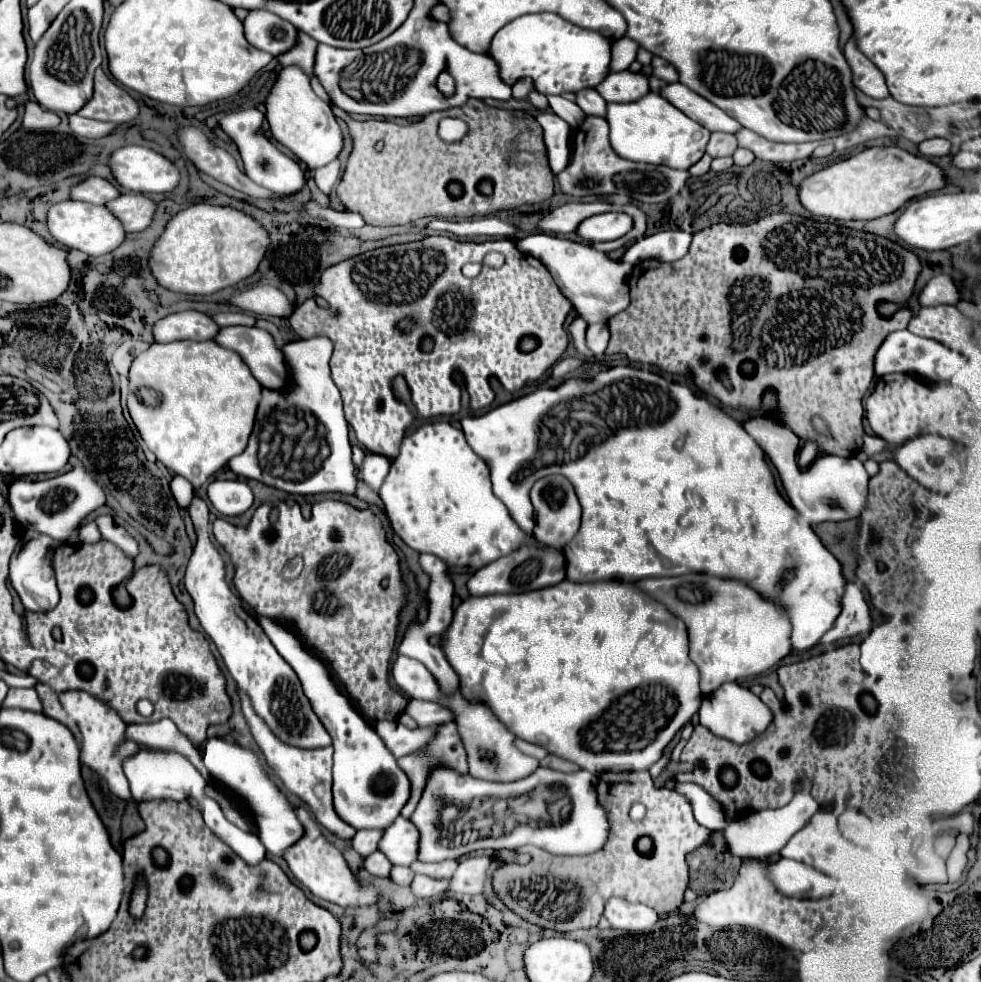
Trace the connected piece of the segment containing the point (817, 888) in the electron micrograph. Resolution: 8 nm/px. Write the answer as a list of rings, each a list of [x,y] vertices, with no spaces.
[[[780,858],[768,866],[768,878],[784,896],[822,898],[832,894],[834,882],[822,872],[788,858]]]

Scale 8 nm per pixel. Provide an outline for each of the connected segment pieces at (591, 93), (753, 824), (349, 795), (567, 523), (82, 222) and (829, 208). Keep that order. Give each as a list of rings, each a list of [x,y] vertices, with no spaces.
[[[584,88],[576,94],[576,104],[582,108],[586,116],[604,116],[606,114],[606,102],[594,88]]]
[[[800,783],[796,786],[794,798],[784,808],[758,810],[758,812],[752,812],[748,816],[740,818],[740,820],[730,822],[722,830],[724,840],[728,844],[728,852],[732,856],[742,858],[742,860],[746,860],[746,858],[748,860],[764,860],[764,858],[770,858],[770,856],[778,854],[786,846],[786,842],[792,838],[792,834],[796,834],[798,830],[802,830],[818,810],[820,810],[820,806],[812,798],[812,794],[808,791],[808,786]]]
[[[334,766],[334,810],[356,830],[388,828],[410,796],[410,782],[398,766]]]
[[[546,476],[546,478],[540,478],[532,486],[530,498],[534,504],[534,512],[536,512],[536,526],[534,526],[536,540],[550,548],[562,550],[580,528],[580,510],[582,508],[578,504],[572,484],[564,476]]]
[[[74,200],[58,202],[48,210],[48,232],[60,246],[80,250],[88,256],[102,256],[112,252],[116,246],[120,246],[126,234],[120,220],[110,210],[106,210],[106,206],[94,206],[88,202]]]
[[[886,146],[886,148],[862,150],[862,152],[846,158],[846,160],[842,160],[842,162],[836,162],[828,168],[814,172],[812,176],[804,178],[800,188],[798,188],[798,200],[814,216],[824,216],[830,220],[872,220],[872,218],[880,218],[884,214],[898,210],[904,202],[908,202],[916,196],[940,190],[942,186],[944,186],[944,176],[936,164],[928,162],[922,156],[908,154],[902,148]]]

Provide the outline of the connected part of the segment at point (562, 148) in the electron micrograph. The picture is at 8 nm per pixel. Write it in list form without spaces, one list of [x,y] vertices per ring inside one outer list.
[[[540,112],[536,120],[544,130],[544,144],[548,150],[550,170],[558,174],[568,166],[568,160],[570,160],[571,150],[568,146],[570,126],[562,118],[558,118],[554,112]]]

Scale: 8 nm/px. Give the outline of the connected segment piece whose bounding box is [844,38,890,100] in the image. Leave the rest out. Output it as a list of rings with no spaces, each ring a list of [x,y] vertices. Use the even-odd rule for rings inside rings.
[[[854,38],[848,40],[848,44],[844,48],[844,56],[852,70],[852,82],[858,90],[862,90],[866,96],[876,98],[876,100],[890,96],[882,72],[876,70],[876,66],[864,54],[860,54],[860,50],[854,44]]]

